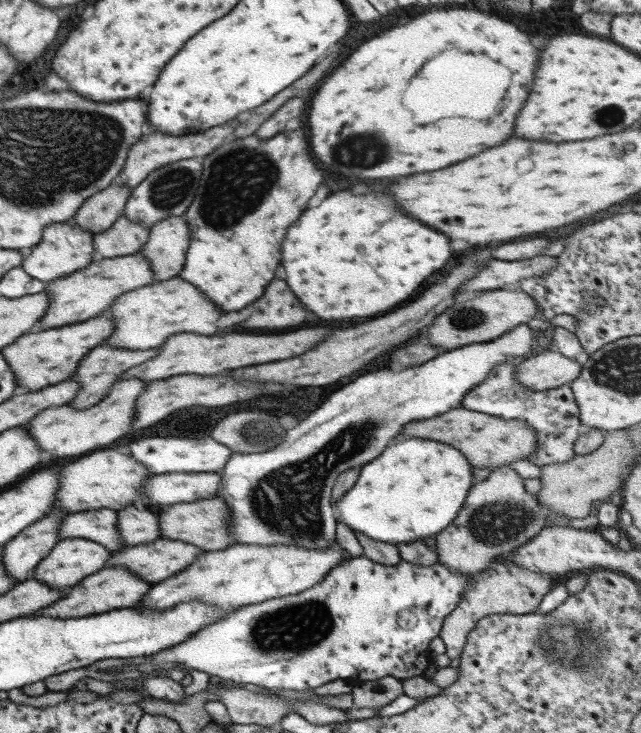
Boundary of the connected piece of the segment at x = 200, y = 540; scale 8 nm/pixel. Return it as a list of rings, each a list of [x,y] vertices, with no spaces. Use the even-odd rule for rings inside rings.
[[[217,496],[211,499],[200,499],[171,504],[166,507],[166,511],[160,512],[157,516],[158,520],[160,520],[160,533],[162,539],[172,539],[184,542],[185,544],[196,546],[202,551],[225,550],[230,546],[234,546],[231,544],[231,535],[228,533],[228,527],[230,527],[230,510],[228,510],[228,506],[224,504],[224,501],[220,500]]]

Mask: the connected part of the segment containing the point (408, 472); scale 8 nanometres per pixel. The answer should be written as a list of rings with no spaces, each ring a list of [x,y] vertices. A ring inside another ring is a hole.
[[[410,438],[410,440],[404,440],[404,442],[400,442],[400,444],[394,444],[394,446],[388,446],[378,458],[374,458],[372,462],[368,462],[364,468],[362,468],[362,474],[360,474],[360,478],[358,478],[358,482],[354,484],[354,488],[352,490],[348,490],[336,504],[334,504],[334,508],[336,508],[336,516],[338,516],[338,522],[342,522],[342,524],[346,524],[350,530],[354,530],[354,532],[362,532],[364,536],[368,536],[368,538],[372,538],[372,540],[377,540],[379,542],[389,543],[392,545],[398,545],[401,543],[410,543],[415,540],[420,540],[424,538],[429,538],[438,535],[442,532],[446,527],[452,524],[456,515],[460,513],[460,509],[464,506],[464,501],[466,501],[466,497],[470,492],[470,489],[473,486],[472,472],[473,466],[456,450],[456,448],[452,448],[450,444],[442,444],[442,442],[430,442],[430,440],[420,440],[420,438]]]

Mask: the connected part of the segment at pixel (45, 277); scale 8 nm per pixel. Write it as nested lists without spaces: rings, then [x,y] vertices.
[[[60,222],[60,224],[52,224],[52,226],[44,227],[40,242],[30,250],[30,254],[25,254],[22,261],[22,270],[42,282],[50,282],[56,280],[72,272],[86,268],[90,265],[90,260],[97,258],[96,250],[94,250],[94,234],[88,230],[82,230],[80,226],[70,222],[72,226]]]

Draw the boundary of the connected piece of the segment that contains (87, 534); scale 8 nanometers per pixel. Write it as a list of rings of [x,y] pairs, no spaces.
[[[110,508],[70,513],[60,523],[59,540],[84,538],[104,546],[111,554],[123,550],[118,535],[118,511]]]

